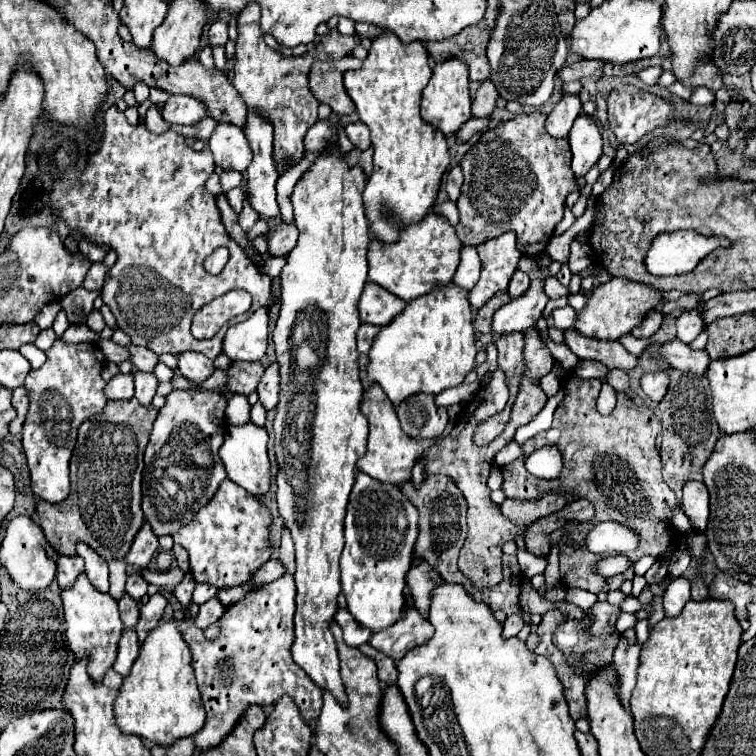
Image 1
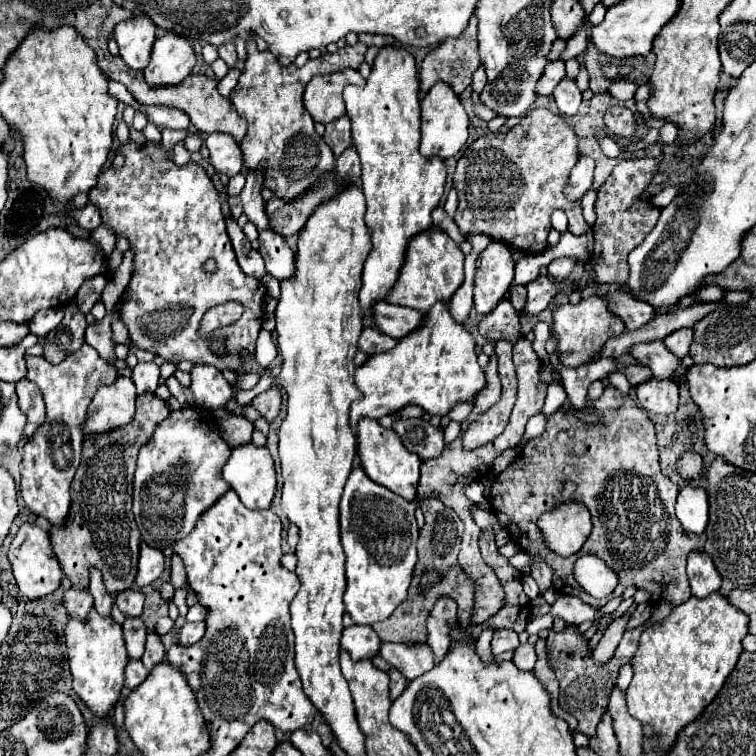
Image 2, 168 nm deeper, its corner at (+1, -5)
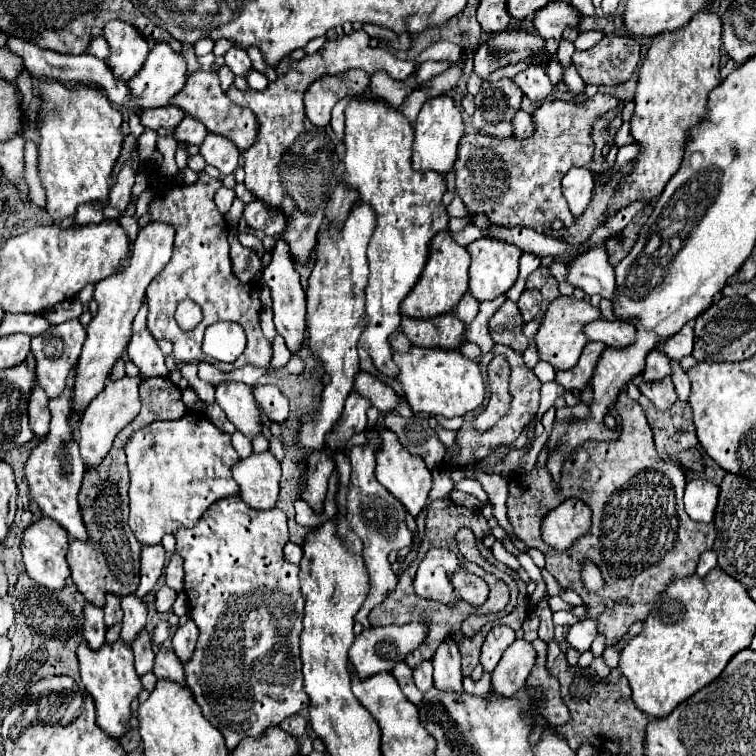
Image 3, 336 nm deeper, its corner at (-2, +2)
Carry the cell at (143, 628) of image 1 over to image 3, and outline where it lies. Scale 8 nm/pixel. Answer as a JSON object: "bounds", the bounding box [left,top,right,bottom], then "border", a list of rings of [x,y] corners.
{"bounds":[153,648,187,686],"border":[[[161,648],[161,652],[157,654],[155,658],[155,670],[153,674],[161,680],[161,678],[167,678],[169,682],[177,682],[181,686],[187,686],[185,684],[185,670],[183,670],[183,664],[181,660],[177,660],[177,656],[171,652],[171,650],[165,650]]]}

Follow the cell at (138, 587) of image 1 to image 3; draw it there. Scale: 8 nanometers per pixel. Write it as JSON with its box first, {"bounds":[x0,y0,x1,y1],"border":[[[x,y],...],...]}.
{"bounds":[121,596,147,644],"border":[[[125,596],[121,598],[121,608],[125,612],[121,622],[121,640],[125,644],[133,644],[139,632],[145,628],[147,606],[143,600],[137,600],[137,596]]]}

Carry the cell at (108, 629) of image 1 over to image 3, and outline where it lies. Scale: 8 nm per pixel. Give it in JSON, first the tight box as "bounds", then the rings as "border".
{"bounds":[77,640,143,740],"border":[[[117,640],[115,644],[111,644],[111,646],[103,644],[101,650],[93,652],[87,648],[85,642],[81,642],[77,656],[79,656],[79,666],[81,666],[81,682],[95,700],[97,726],[103,728],[107,732],[107,736],[111,736],[115,740],[123,738],[131,728],[127,724],[127,718],[131,720],[131,702],[143,690],[141,678],[137,676],[135,666],[133,666],[131,646],[125,646],[125,644],[121,644],[121,640]]]}

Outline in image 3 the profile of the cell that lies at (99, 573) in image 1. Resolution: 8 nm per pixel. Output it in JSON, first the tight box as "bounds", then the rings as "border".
{"bounds":[105,596,123,628],"border":[[[107,596],[107,604],[105,604],[105,626],[107,628],[111,628],[111,626],[115,626],[115,624],[119,624],[121,622],[121,618],[123,618],[123,612],[121,612],[121,606],[119,606],[119,598],[117,596]]]}

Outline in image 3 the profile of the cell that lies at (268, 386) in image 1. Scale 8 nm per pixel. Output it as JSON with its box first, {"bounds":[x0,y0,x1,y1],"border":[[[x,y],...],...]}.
{"bounds":[253,384,289,424],"border":[[[271,384],[255,386],[253,396],[261,404],[263,412],[267,414],[267,418],[271,422],[283,424],[287,420],[287,416],[289,416],[289,400],[285,398],[285,394],[277,386],[271,386]]]}

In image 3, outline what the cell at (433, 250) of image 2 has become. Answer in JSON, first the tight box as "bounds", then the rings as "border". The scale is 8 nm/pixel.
{"bounds":[401,232,471,320],"border":[[[449,232],[437,234],[431,242],[425,272],[423,272],[421,280],[417,282],[417,286],[413,288],[413,292],[403,300],[401,314],[407,318],[425,320],[425,318],[435,318],[435,316],[453,312],[453,308],[457,308],[463,294],[469,290],[469,274],[467,274],[469,264],[471,264],[469,252],[463,246],[455,244],[455,240],[451,238]]]}

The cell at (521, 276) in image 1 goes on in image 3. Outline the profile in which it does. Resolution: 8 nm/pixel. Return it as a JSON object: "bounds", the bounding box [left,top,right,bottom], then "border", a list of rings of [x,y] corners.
{"bounds":[517,290,541,322],"border":[[[525,290],[517,304],[521,310],[523,322],[531,322],[531,320],[535,320],[535,316],[541,308],[541,292],[539,290]]]}

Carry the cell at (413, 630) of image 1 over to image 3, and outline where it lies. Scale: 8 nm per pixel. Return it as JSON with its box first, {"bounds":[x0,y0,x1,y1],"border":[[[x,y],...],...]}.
{"bounds":[413,660,433,694],"border":[[[425,660],[425,664],[419,664],[417,668],[413,668],[413,676],[415,676],[415,686],[425,694],[429,688],[433,688],[433,666],[431,662]]]}

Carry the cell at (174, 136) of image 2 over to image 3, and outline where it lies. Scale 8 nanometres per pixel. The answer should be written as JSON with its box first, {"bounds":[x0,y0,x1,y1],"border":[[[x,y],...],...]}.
{"bounds":[175,114,207,144],"border":[[[185,114],[185,118],[181,120],[181,124],[175,128],[175,138],[181,142],[191,142],[191,144],[201,144],[201,140],[207,136],[205,126],[191,118],[189,114]]]}

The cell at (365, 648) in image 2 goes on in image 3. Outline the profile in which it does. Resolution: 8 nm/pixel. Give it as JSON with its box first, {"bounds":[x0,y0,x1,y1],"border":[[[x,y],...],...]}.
{"bounds":[349,620,429,680],"border":[[[415,620],[411,624],[403,624],[403,626],[383,626],[383,628],[367,628],[363,630],[363,634],[359,634],[355,638],[353,648],[349,650],[349,662],[353,666],[353,670],[357,672],[359,680],[365,680],[373,674],[379,672],[391,672],[395,668],[395,664],[405,662],[405,658],[419,646],[425,642],[425,636],[429,632],[427,620]]]}

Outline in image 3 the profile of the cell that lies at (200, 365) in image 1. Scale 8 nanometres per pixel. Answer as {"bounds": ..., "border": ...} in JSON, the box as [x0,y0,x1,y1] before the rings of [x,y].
{"bounds":[217,382,263,440],"border":[[[229,382],[217,386],[217,404],[227,414],[227,418],[237,426],[237,430],[253,440],[261,434],[263,420],[257,402],[253,400],[253,388],[241,382]]]}

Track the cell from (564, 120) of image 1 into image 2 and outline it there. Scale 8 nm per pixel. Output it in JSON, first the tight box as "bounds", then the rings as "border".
{"bounds":[554,77,582,117],"border":[[[564,77],[560,81],[560,85],[554,89],[554,99],[556,99],[556,105],[560,109],[560,113],[564,117],[572,117],[578,113],[578,107],[580,107],[580,101],[582,101],[582,93],[580,89],[576,87],[576,83],[568,77]]]}

